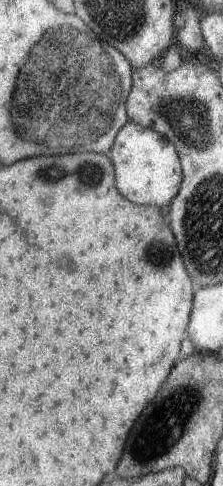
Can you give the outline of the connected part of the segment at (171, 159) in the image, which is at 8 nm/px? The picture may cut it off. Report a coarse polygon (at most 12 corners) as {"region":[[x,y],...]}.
{"region":[[127,121],[109,157],[118,191],[169,204],[184,179],[177,149]]}

